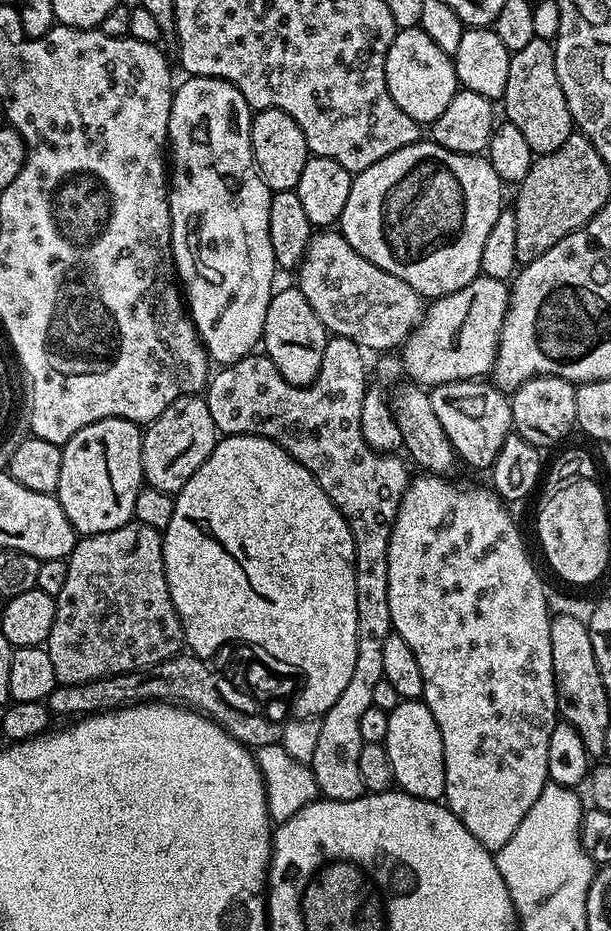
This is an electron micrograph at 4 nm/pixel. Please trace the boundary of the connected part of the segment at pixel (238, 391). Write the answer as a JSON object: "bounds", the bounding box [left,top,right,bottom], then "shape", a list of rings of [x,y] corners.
{"bounds":[206,354,410,628],"shape":[[[249,354],[237,360],[236,363],[230,364],[219,369],[220,373],[213,375],[206,384],[206,399],[208,401],[208,409],[210,410],[210,418],[216,423],[217,433],[227,434],[230,436],[265,436],[268,440],[273,440],[276,444],[283,446],[290,455],[294,457],[302,466],[306,466],[306,470],[312,472],[312,477],[322,486],[322,490],[330,498],[330,502],[338,509],[348,521],[348,529],[352,535],[354,542],[354,594],[360,592],[360,613],[356,615],[356,628],[384,628],[387,624],[392,628],[390,618],[390,606],[387,605],[387,546],[388,534],[390,531],[390,522],[396,519],[396,506],[402,495],[402,490],[407,488],[410,483],[410,475],[404,469],[404,464],[399,460],[396,454],[375,454],[367,447],[363,440],[363,434],[358,436],[348,436],[348,440],[332,440],[332,436],[324,436],[324,424],[320,424],[320,420],[292,420],[292,416],[288,416],[288,408],[292,408],[292,404],[288,404],[288,400],[292,400],[292,392],[288,392],[288,387],[284,388],[287,382],[280,384],[282,377],[276,372],[276,368],[272,365],[272,361],[267,355]]]}

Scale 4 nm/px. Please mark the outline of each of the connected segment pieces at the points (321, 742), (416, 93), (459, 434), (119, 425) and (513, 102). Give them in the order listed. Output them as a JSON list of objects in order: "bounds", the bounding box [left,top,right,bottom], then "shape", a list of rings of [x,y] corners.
[{"bounds":[310,688,372,800],"shape":[[[352,688],[342,690],[338,702],[330,706],[330,710],[324,713],[321,723],[321,732],[318,734],[318,744],[314,749],[310,767],[316,776],[316,786],[321,797],[329,800],[353,800],[365,795],[366,789],[362,778],[358,774],[355,763],[360,753],[359,745],[349,746],[351,740],[362,741],[362,714],[372,707],[372,699],[368,696],[368,688],[364,688],[364,696],[356,700],[352,696]]]},{"bounds":[382,26,458,125],"shape":[[[419,26],[399,29],[391,37],[388,46],[388,53],[384,56],[382,82],[388,88],[390,98],[417,124],[431,125],[438,114],[450,106],[458,91],[453,57],[443,52]]]},{"bounds":[429,380,513,470],"shape":[[[471,380],[435,385],[429,393],[429,400],[439,425],[459,459],[486,470],[497,458],[513,423],[509,399],[489,383],[478,383],[482,382]]]},{"bounds":[54,418,144,536],"shape":[[[106,418],[78,430],[78,434],[74,434],[64,443],[62,474],[58,478],[54,495],[77,533],[84,536],[96,536],[99,532],[118,530],[133,519],[134,502],[144,484],[144,471],[140,457],[141,441],[141,425],[133,423],[132,420]]]},{"bounds":[503,39,574,154],"shape":[[[534,39],[526,42],[522,50],[511,53],[503,104],[507,123],[518,126],[533,154],[558,150],[574,132],[572,115],[556,73],[556,50],[549,41]]]}]

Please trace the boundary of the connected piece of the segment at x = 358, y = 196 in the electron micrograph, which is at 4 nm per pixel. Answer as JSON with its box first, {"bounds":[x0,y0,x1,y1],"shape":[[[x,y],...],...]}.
{"bounds":[338,142,502,296],"shape":[[[431,142],[407,144],[353,175],[338,228],[362,258],[394,274],[417,296],[445,296],[481,275],[482,246],[502,211],[500,188],[498,174],[483,155],[451,152]]]}

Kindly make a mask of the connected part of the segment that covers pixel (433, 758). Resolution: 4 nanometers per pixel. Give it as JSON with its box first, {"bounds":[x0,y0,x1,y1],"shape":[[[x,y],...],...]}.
{"bounds":[384,699,444,801],"shape":[[[401,699],[400,704],[388,713],[388,732],[384,735],[384,749],[388,751],[392,779],[403,791],[423,800],[439,801],[444,794],[444,760],[442,736],[434,716],[419,699]]]}

